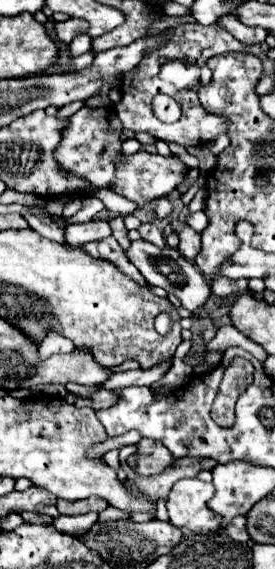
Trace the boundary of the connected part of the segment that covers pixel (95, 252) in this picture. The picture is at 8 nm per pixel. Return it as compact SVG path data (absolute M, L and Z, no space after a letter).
M109 236L107 240L99 240L99 242L89 242L83 246L91 256L97 256L97 258L105 258L113 264L117 264L127 276L131 276L133 280L137 280L139 284L145 286L145 278L139 274L139 270L127 260L125 256L125 250L117 244L117 240L113 236Z

